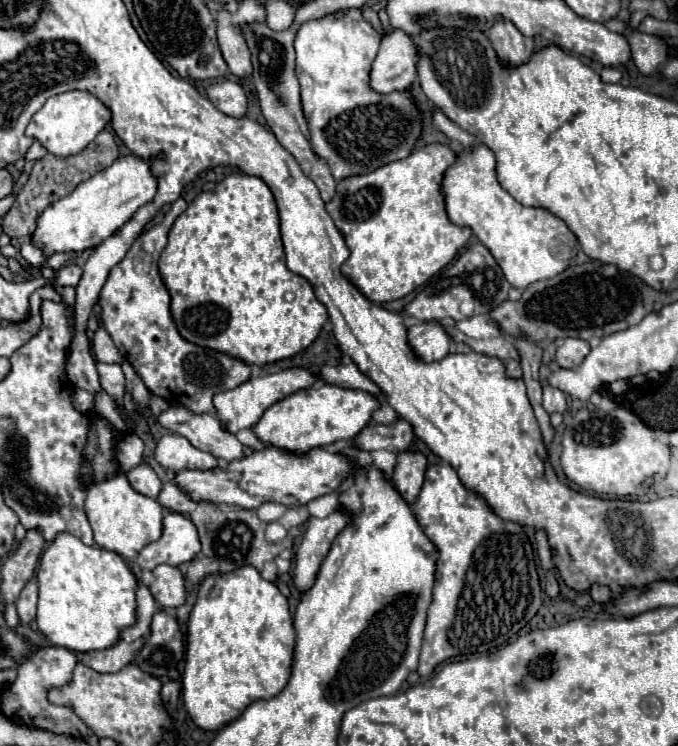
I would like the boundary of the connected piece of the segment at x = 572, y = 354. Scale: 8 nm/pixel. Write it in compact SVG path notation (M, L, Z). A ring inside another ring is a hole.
M566 338L562 346L556 350L556 362L562 368L576 368L582 364L582 360L588 356L590 344L580 338Z

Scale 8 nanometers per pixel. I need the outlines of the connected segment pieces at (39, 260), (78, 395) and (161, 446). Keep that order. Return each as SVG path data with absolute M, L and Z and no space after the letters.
M22 244L22 246L20 246L20 254L22 254L22 258L24 258L30 266L42 266L42 264L46 262L46 256L44 256L38 248L34 248L32 244Z
M76 390L72 402L74 402L74 408L80 412L90 412L94 408L94 396L86 390Z
M168 433L158 440L154 458L170 472L180 472L184 468L212 470L218 466L218 460L210 452L194 448L184 436L174 433Z

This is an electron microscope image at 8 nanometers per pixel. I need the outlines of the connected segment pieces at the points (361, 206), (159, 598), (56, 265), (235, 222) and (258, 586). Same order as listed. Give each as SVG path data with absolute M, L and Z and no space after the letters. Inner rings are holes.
M430 144L414 150L408 158L390 162L370 174L348 176L336 184L334 198L326 204L330 218L340 230L350 256L342 264L340 272L346 276L370 302L382 304L402 298L422 286L438 270L442 270L460 248L470 238L470 228L460 228L448 220L444 208L444 196L440 192L440 182L450 164L454 164L456 152L444 144Z
M160 564L154 568L154 582L150 586L154 600L162 608L178 608L186 602L184 576L178 568L170 564Z
M70 252L70 253L54 254L48 259L48 261L42 266L42 268L50 267L54 270L59 270L69 260L80 256L81 254L82 254L82 252Z
M230 174L216 190L200 192L174 220L158 270L170 292L170 312L180 336L196 346L242 360L248 366L262 366L298 354L316 340L328 320L326 308L316 300L310 282L286 268L278 208L270 188L256 176Z
M242 566L230 574L210 576L198 590L198 600L188 618L186 666L182 676L182 698L194 724L204 730L220 730L236 720L252 702L274 698L292 672L296 632L286 596L276 584L264 580L254 566Z

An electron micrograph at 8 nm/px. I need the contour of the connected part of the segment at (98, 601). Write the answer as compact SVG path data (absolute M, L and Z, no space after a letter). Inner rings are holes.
M62 532L40 558L38 618L40 632L54 644L74 652L106 650L120 640L120 632L136 624L138 578L126 560L110 550L86 546L74 534Z

